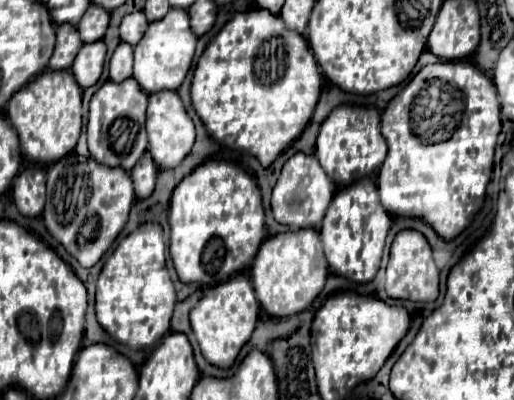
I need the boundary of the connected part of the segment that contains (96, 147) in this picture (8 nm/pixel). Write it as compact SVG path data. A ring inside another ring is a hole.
M129 77L121 83L115 81L105 81L99 91L91 97L89 103L89 121L87 121L87 143L89 143L89 151L91 157L103 165L111 165L111 167L123 167L125 171L129 171L137 159L143 155L143 151L147 149L147 135L145 135L145 109L147 109L147 93L139 87L139 83ZM117 117L127 117L127 119L135 119L139 123L139 131L137 131L137 139L131 147L129 153L115 153L107 141L107 129L111 127L111 123Z

